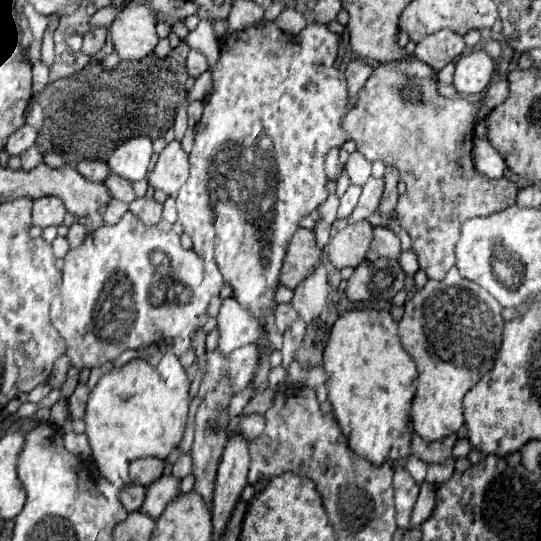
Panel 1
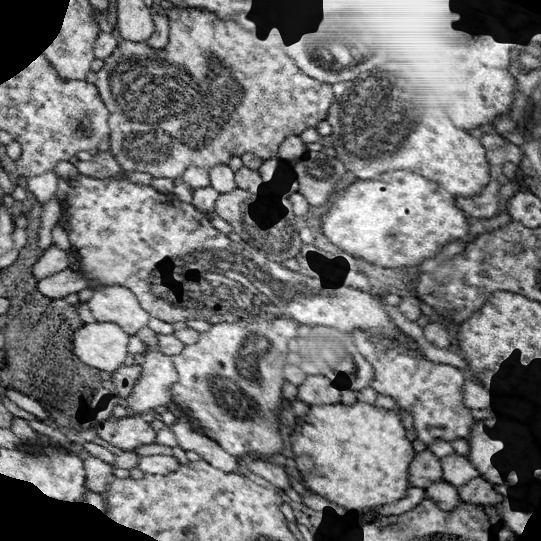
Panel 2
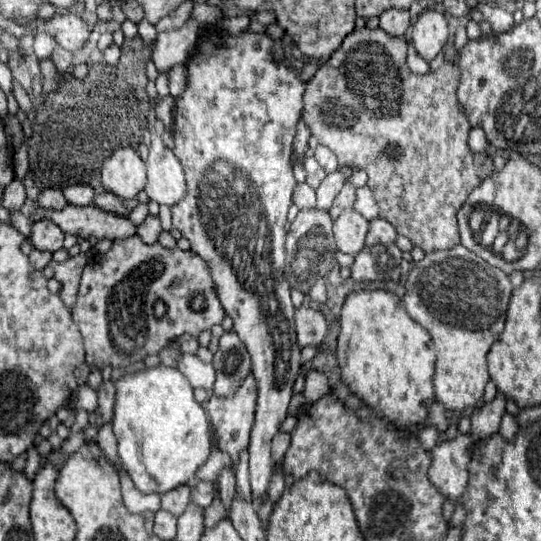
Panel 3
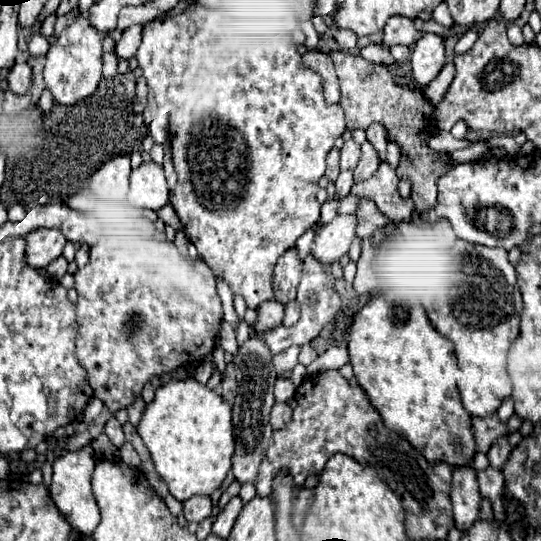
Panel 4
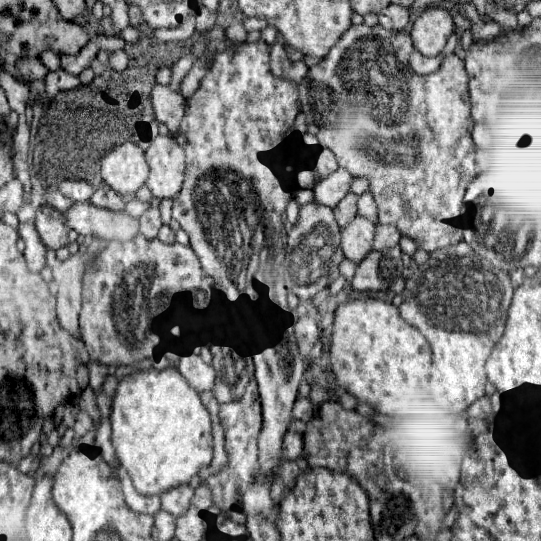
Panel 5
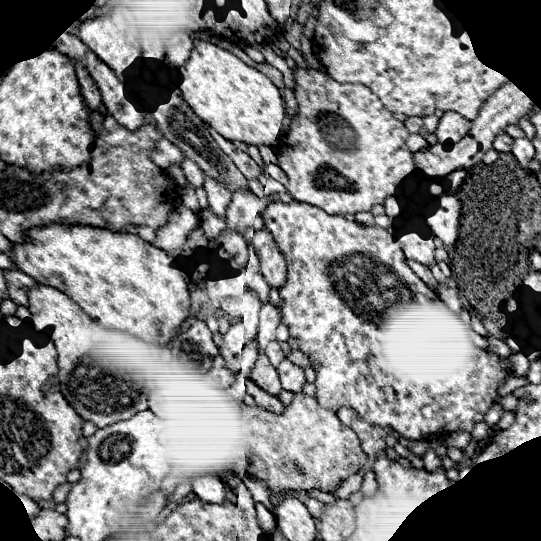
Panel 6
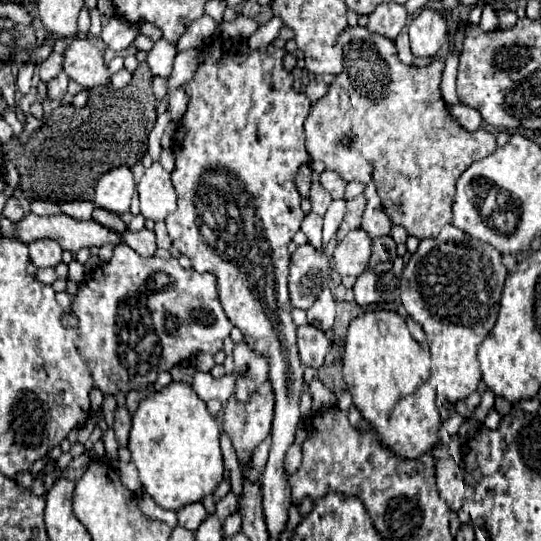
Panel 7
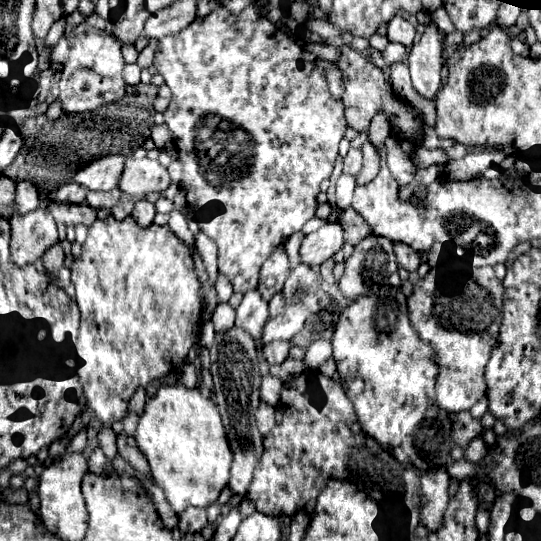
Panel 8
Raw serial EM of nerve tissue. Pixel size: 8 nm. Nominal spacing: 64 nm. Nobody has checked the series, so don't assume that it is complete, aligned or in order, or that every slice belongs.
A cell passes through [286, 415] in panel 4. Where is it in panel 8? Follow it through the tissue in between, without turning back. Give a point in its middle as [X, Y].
[265, 419]

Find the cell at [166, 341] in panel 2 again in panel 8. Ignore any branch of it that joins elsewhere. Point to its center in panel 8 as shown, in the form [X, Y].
[144, 212]

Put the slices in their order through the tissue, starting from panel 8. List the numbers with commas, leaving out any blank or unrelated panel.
8, 4, 6, 1, 7, 3, 5, 2

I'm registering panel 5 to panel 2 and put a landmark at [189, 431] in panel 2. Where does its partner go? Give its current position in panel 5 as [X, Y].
[78, 272]

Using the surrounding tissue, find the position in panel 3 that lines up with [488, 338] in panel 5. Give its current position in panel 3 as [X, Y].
[487, 332]

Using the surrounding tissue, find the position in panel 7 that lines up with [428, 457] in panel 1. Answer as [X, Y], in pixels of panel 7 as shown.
[455, 420]

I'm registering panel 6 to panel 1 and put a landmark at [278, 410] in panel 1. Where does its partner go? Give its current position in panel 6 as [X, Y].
[154, 184]

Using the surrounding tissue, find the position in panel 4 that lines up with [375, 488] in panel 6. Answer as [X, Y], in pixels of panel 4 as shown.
[350, 30]

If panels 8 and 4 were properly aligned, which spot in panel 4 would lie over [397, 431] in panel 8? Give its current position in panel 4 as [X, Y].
[419, 430]

